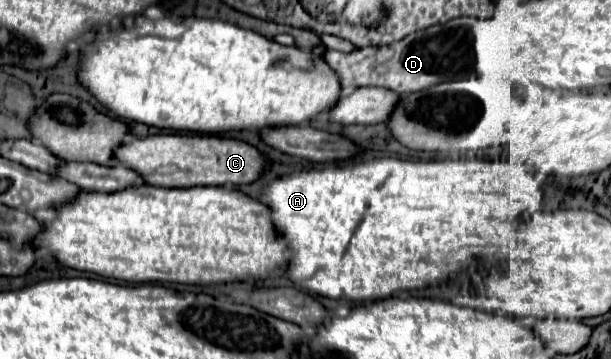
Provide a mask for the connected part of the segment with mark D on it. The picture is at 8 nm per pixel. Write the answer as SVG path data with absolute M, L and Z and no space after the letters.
M454 18L444 26L430 26L408 34L406 38L392 42L392 46L368 46L352 52L326 50L324 62L338 74L342 92L350 92L356 86L382 86L396 94L424 90L436 82L460 80L476 72L474 56L474 26L478 18Z

